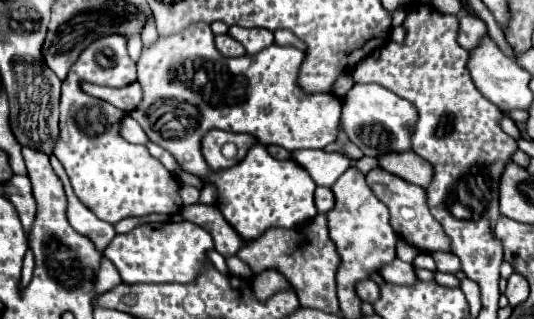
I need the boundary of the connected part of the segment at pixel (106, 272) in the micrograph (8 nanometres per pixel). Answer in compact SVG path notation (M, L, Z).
M104 257L102 259L102 267L100 267L98 275L96 275L96 291L104 293L104 291L110 291L112 287L116 287L120 283L122 283L122 279L120 279L116 267Z

